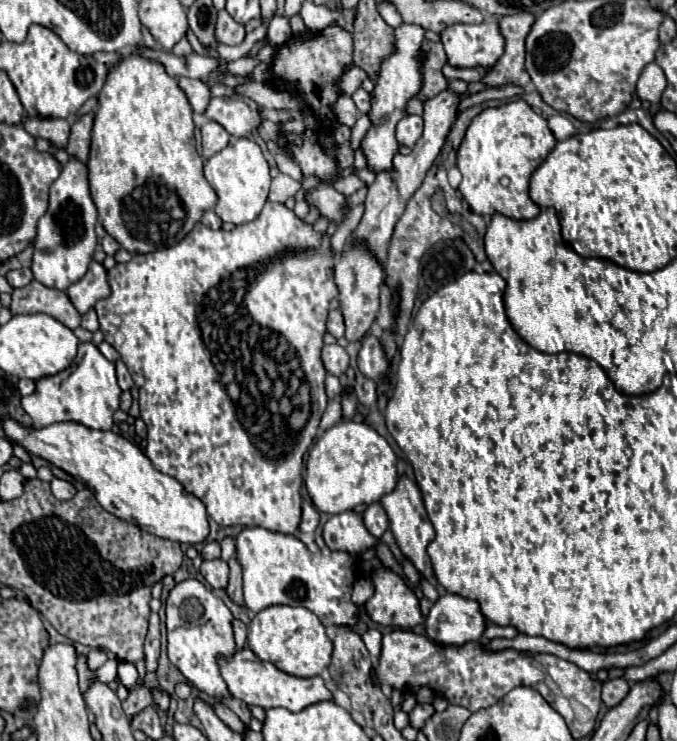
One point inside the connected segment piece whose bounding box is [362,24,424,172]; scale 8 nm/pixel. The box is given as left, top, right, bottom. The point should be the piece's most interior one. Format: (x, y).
(400, 79)

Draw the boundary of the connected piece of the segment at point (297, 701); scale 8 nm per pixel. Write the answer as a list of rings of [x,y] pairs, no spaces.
[[[244,646],[242,650],[236,650],[228,658],[220,656],[218,666],[220,666],[220,674],[222,674],[222,678],[228,686],[228,692],[234,698],[244,700],[246,704],[262,706],[264,710],[282,706],[290,712],[300,712],[302,708],[310,706],[310,704],[316,704],[316,702],[322,702],[322,700],[332,700],[332,694],[324,686],[324,680],[320,676],[314,676],[314,678],[290,676],[290,674],[278,670],[272,662],[264,662],[264,660],[256,658],[256,654],[248,646]]]

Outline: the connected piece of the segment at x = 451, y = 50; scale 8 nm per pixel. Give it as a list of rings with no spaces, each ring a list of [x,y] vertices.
[[[496,22],[452,24],[440,32],[452,68],[488,68],[504,52],[504,38]]]

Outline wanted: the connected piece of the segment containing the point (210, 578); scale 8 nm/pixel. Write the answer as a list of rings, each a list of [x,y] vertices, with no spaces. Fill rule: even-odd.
[[[222,558],[204,560],[200,566],[200,574],[214,590],[224,590],[228,584],[228,564]]]

